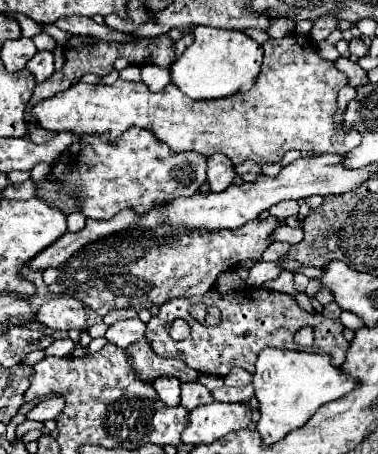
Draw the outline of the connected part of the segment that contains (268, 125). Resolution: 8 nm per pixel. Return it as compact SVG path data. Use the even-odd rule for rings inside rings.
M291 34L291 36L285 36L285 38L281 38L281 40L269 38L269 40L263 44L263 52L265 52L265 58L263 58L263 64L261 64L259 80L253 84L253 88L251 88L249 92L243 92L243 94L237 92L235 96L217 98L217 100L193 100L193 98L185 96L175 84L167 84L161 92L151 92L143 82L125 82L125 80L121 80L121 78L119 78L117 82L113 82L113 84L103 84L103 82L99 82L99 84L83 84L83 82L77 82L77 84L73 84L71 88L67 88L65 92L59 92L59 94L55 94L53 98L47 98L47 100L41 100L39 104L35 104L35 106L31 108L29 118L25 118L25 122L33 120L37 126L41 126L41 128L45 128L45 130L49 130L49 132L71 132L71 134L75 134L77 138L83 138L83 134L85 134L85 136L87 136L87 134L109 134L109 142L115 142L127 128L133 128L133 126L135 126L135 128L143 128L143 130L153 132L155 138L157 138L159 142L167 144L167 146L169 146L171 150L175 150L175 152L199 152L199 154L203 154L203 156L211 156L211 154L215 154L215 152L221 152L221 154L225 154L233 164L239 164L239 162L245 162L245 160L253 160L253 162L257 162L259 166L265 164L265 162L281 162L283 154L289 152L289 150L299 150L299 152L303 152L303 156L313 156L313 154L327 154L327 152L349 152L349 150L353 150L355 146L359 146L361 136L359 136L357 130L345 132L343 126L341 126L341 128L335 128L335 124L333 124L333 114L337 112L337 92L347 84L347 78L335 68L333 62L323 60L323 58L315 52L315 46L313 46L313 42L311 42L309 38L305 38L305 36L301 36L301 34Z

